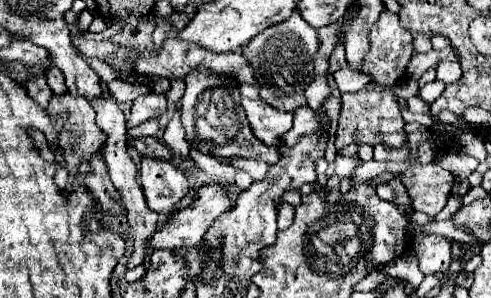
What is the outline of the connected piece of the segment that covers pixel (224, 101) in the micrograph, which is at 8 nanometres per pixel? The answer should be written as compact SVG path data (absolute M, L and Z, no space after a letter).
M198 66L196 70L192 70L192 74L188 74L186 78L186 92L182 96L182 124L186 130L186 138L192 140L200 152L204 154L218 154L222 158L254 158L254 160L264 160L268 164L278 164L280 160L280 152L274 146L264 146L264 142L260 142L248 122L246 122L246 114L242 108L242 98L240 98L240 88L236 78L232 78L230 74L216 74L204 66Z

